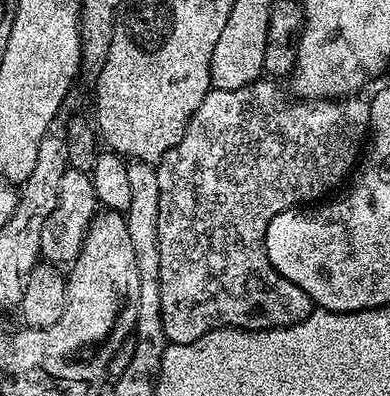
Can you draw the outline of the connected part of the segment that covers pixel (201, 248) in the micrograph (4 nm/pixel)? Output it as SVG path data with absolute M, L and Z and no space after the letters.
M259 79L252 85L236 87L236 91L211 88L200 103L198 110L190 116L190 122L180 139L180 143L176 143L176 147L172 147L172 151L165 153L161 161L157 162L156 168L159 175L160 311L163 317L164 335L171 345L192 343L193 340L200 339L202 335L213 329L261 330L288 327L308 319L308 315L312 311L310 297L304 295L304 291L300 291L300 287L296 287L296 283L284 279L284 275L280 275L276 271L276 267L272 267L266 250L268 224L282 211L325 198L329 194L326 193L329 189L336 188L342 180L345 182L351 176L352 170L360 160L364 142L368 137L370 101L362 95L351 95L325 101L290 99L290 102L286 102L285 95L275 85L277 84L273 80Z

